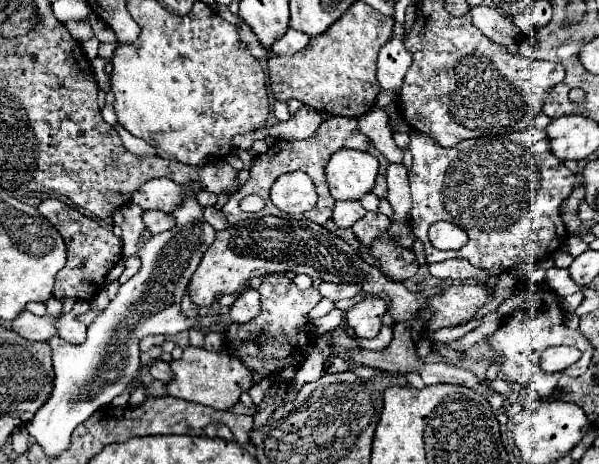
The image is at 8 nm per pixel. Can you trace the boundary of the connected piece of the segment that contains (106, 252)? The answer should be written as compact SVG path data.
M46 199L38 205L38 211L58 229L58 233L64 237L66 251L68 251L68 261L64 269L56 275L54 283L54 297L64 299L64 297L76 297L76 299L86 299L98 295L98 291L104 285L106 273L120 261L122 255L122 239L116 237L112 231L102 227L98 221L92 217L82 215L78 209L58 201L58 199Z

